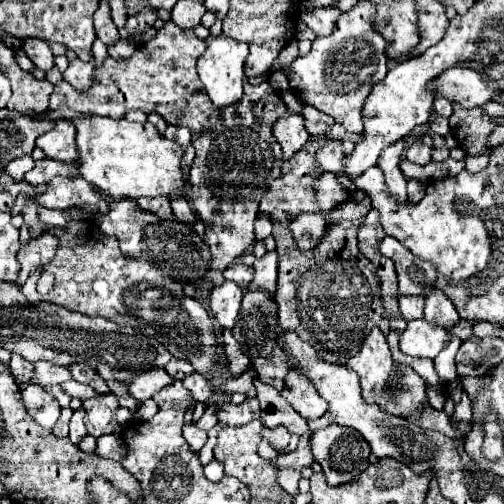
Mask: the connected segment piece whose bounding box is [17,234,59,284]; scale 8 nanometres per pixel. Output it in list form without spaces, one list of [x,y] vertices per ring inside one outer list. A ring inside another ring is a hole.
[[[43,234],[41,238],[37,240],[31,240],[25,248],[19,250],[19,264],[21,264],[21,272],[19,272],[19,280],[17,284],[25,284],[27,276],[41,268],[43,264],[47,264],[53,256],[55,256],[55,250],[59,246],[59,240],[51,234]]]

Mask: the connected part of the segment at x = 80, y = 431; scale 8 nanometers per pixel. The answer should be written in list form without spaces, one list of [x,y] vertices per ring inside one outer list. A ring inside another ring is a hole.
[[[79,408],[79,410],[73,412],[73,416],[71,416],[71,420],[69,420],[69,440],[71,440],[73,444],[77,444],[77,442],[87,434],[87,428],[85,428],[85,424],[83,424],[83,416],[85,416],[85,410]]]

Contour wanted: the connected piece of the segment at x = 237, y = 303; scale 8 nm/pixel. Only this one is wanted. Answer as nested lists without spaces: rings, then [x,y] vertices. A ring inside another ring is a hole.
[[[223,282],[219,288],[211,290],[209,306],[221,328],[233,328],[239,308],[241,308],[243,290],[235,282]]]

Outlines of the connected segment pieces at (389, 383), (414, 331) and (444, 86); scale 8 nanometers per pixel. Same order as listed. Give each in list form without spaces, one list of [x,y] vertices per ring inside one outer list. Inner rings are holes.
[[[373,328],[369,332],[361,350],[353,358],[349,358],[347,366],[349,366],[349,370],[353,370],[361,378],[363,400],[369,404],[377,404],[387,414],[411,416],[411,414],[417,414],[419,410],[423,410],[427,406],[425,380],[411,366],[401,366],[401,364],[395,364],[391,360],[387,340],[379,328]]]
[[[423,318],[413,320],[407,324],[405,332],[399,338],[399,348],[403,354],[409,356],[425,356],[435,358],[449,342],[447,330],[441,330],[439,326],[429,326]]]
[[[449,68],[433,80],[433,94],[441,94],[449,98],[449,102],[457,102],[465,108],[475,108],[489,102],[493,94],[501,94],[501,90],[497,84],[485,84],[477,70]]]

